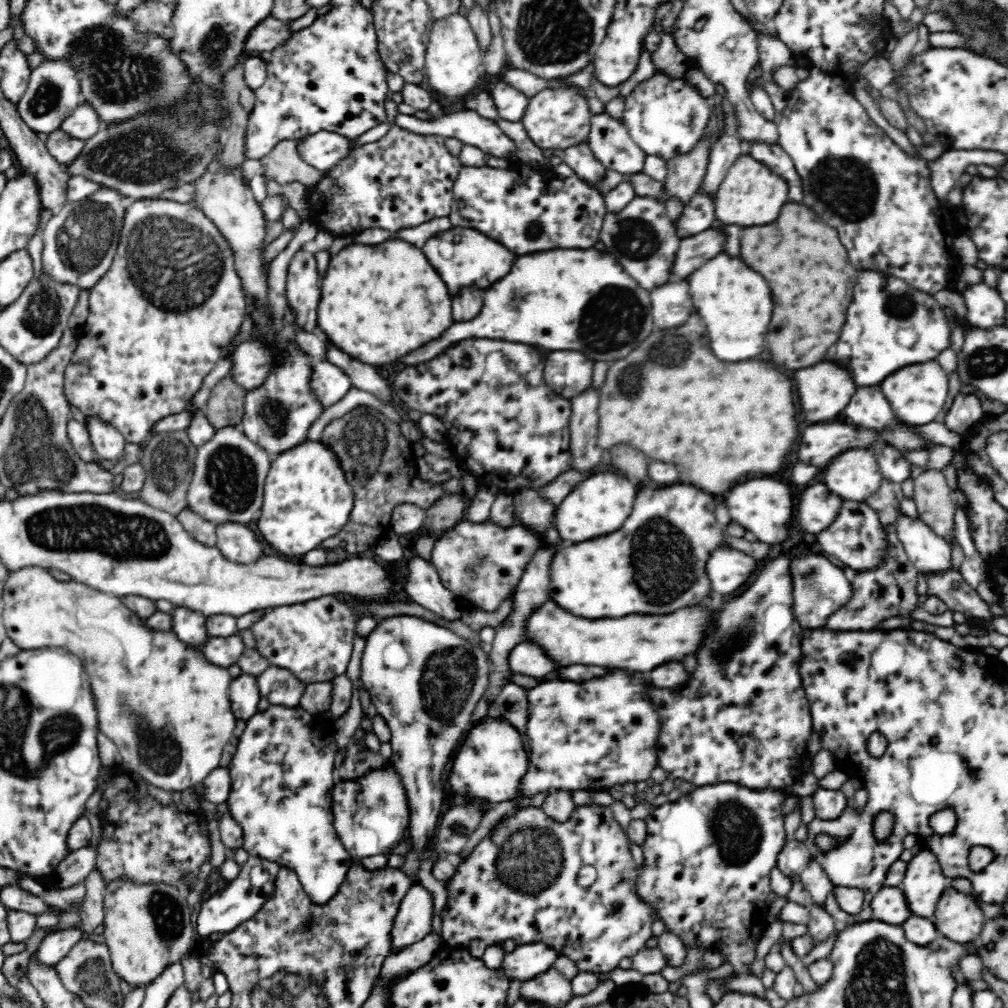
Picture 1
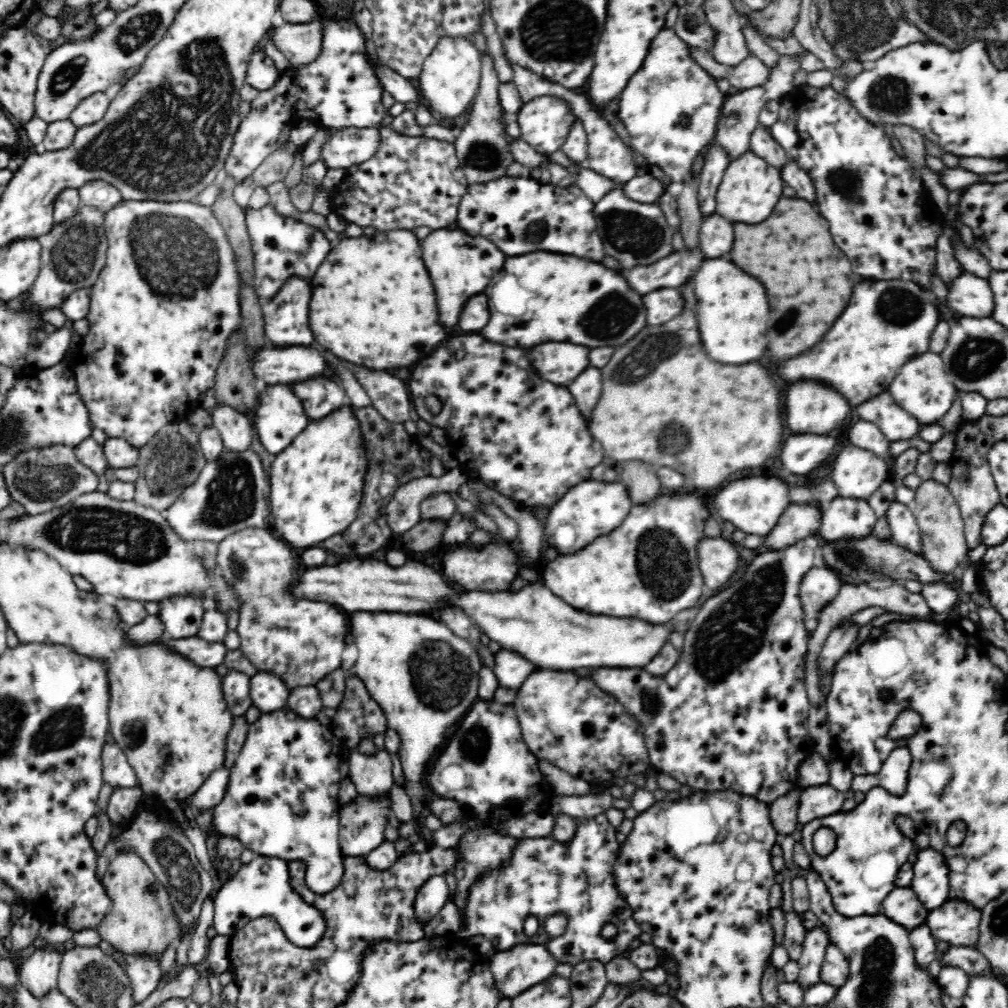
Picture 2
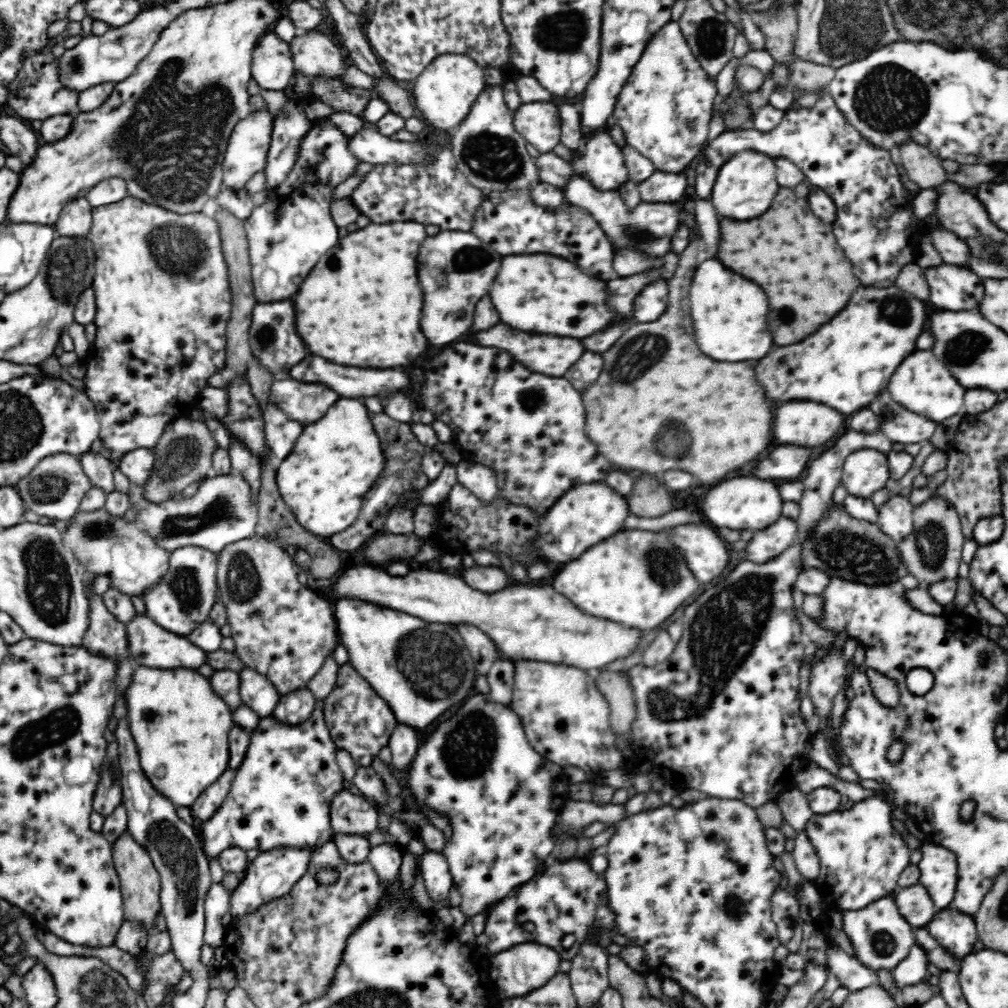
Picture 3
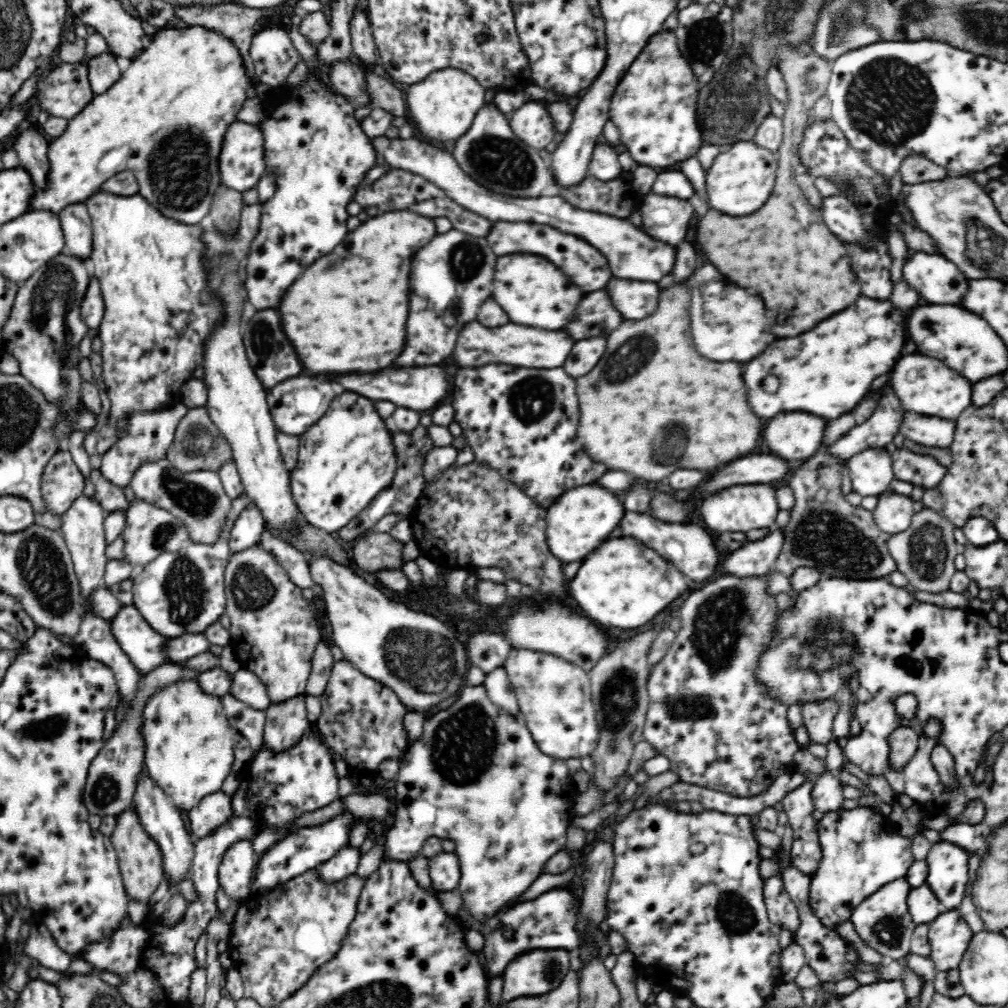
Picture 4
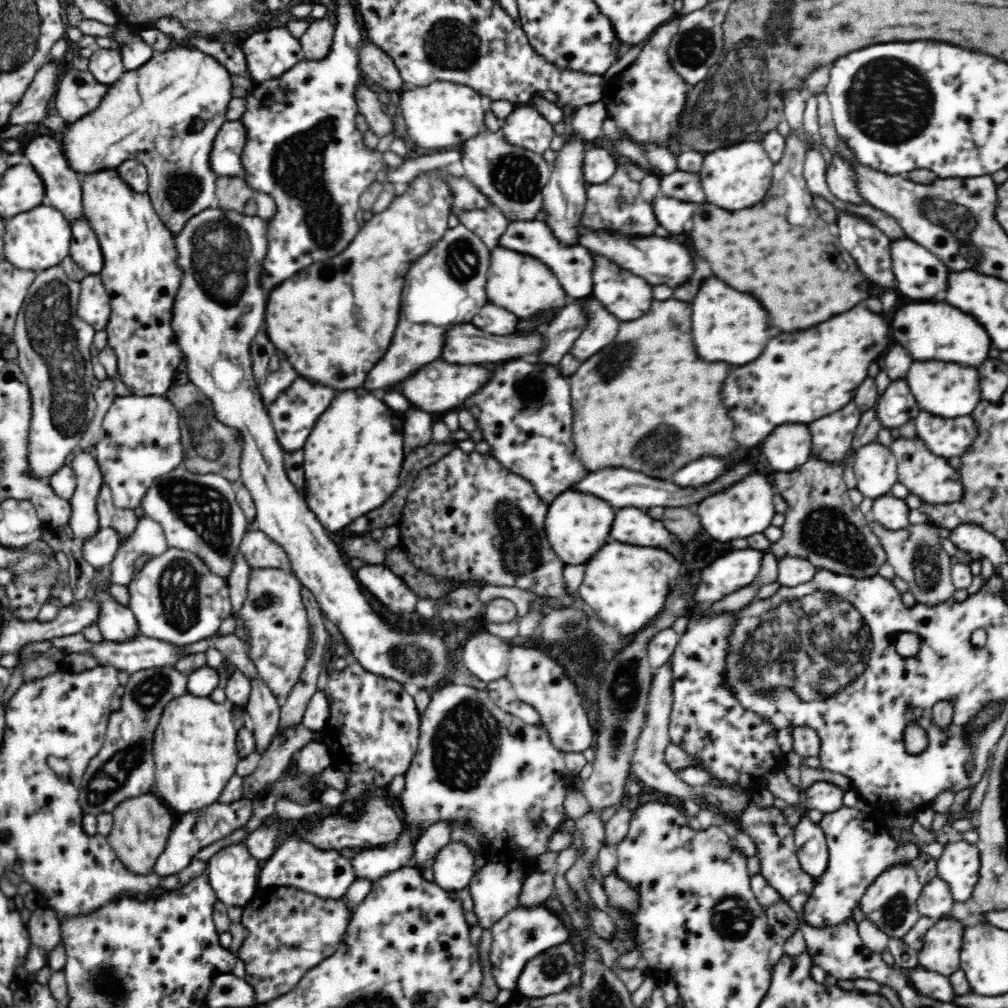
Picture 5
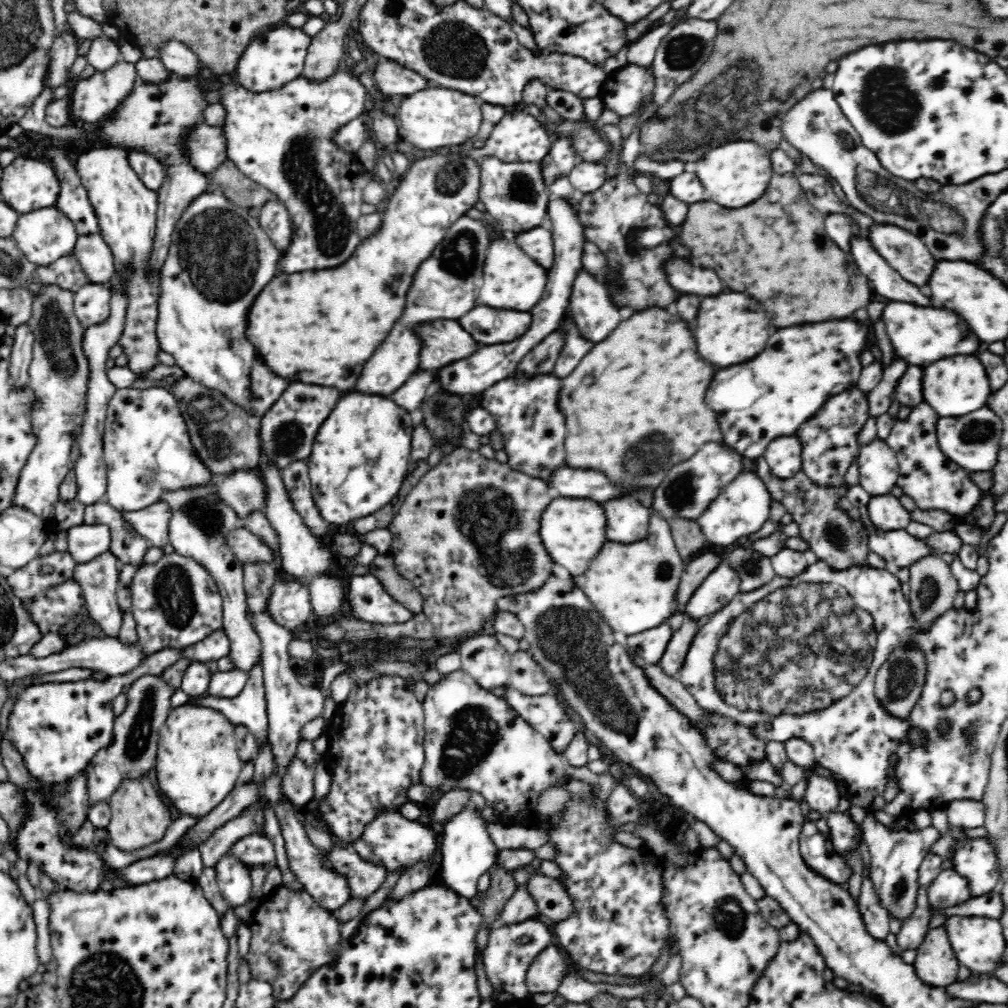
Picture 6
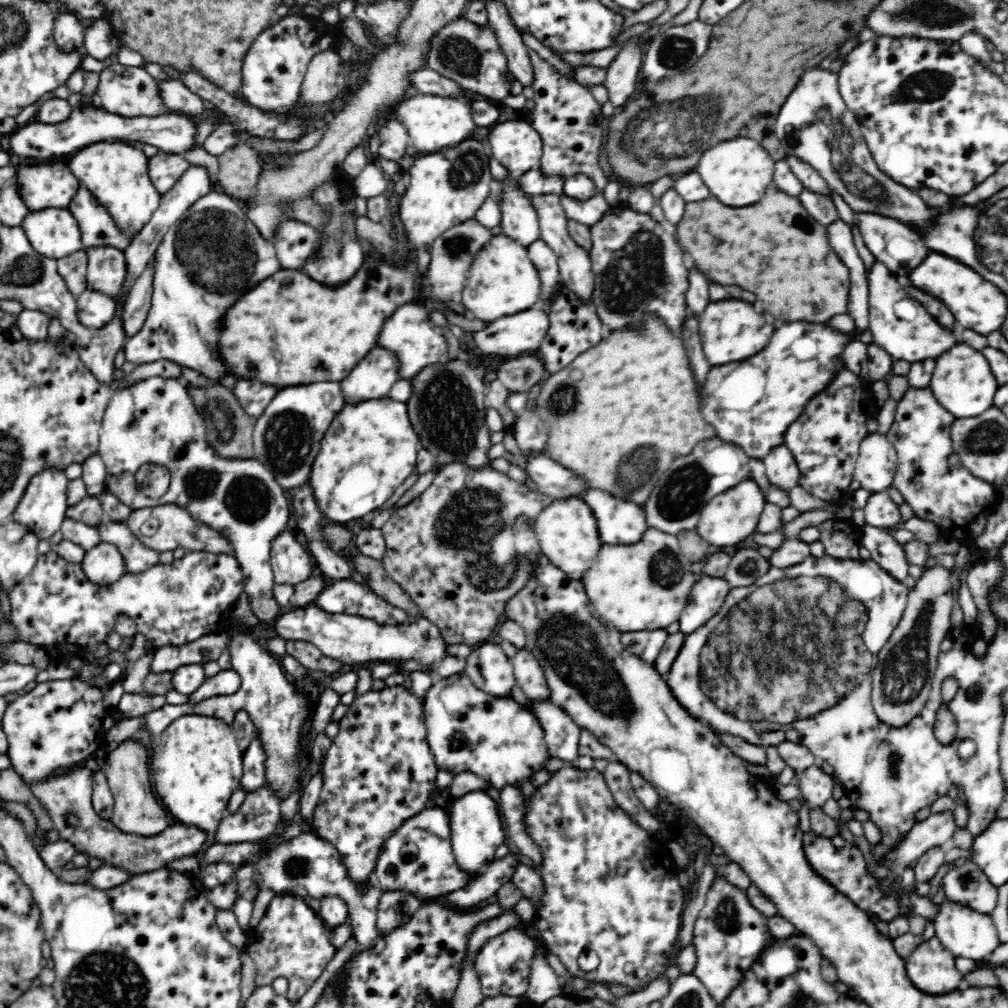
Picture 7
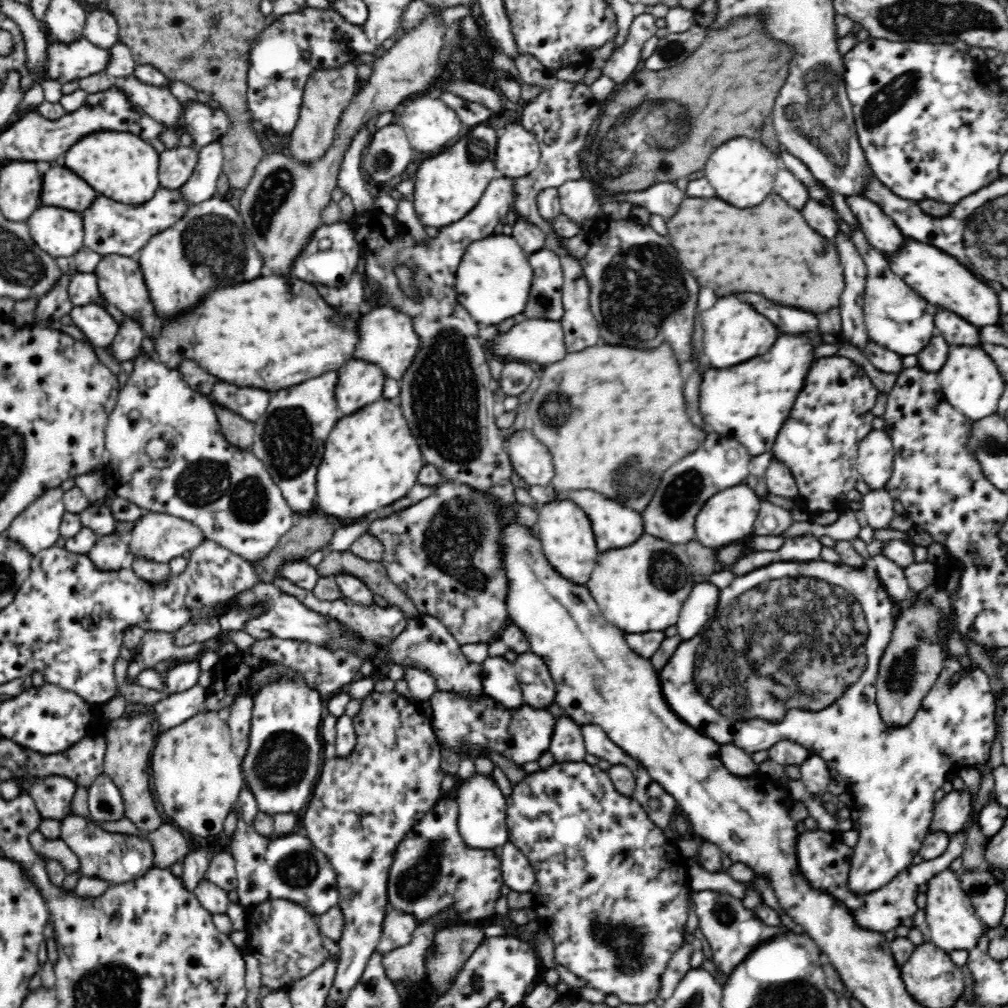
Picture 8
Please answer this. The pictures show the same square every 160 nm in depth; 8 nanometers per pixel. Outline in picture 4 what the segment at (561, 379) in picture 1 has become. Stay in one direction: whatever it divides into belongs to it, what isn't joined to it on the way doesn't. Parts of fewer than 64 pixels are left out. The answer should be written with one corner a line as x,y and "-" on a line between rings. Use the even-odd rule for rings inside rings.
470,322
460,332
454,350
454,364
458,366
484,366
486,362
502,362
526,368
560,368
564,366
574,340
566,332
534,330
530,326
504,324
502,328
486,328
478,322

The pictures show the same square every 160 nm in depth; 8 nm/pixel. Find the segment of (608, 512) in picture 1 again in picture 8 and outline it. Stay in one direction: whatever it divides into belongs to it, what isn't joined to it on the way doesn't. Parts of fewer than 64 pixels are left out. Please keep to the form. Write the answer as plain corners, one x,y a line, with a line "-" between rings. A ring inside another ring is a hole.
570,499
545,503
539,508
539,516
537,531
540,534
539,541
542,542
542,550
546,558
558,572
562,572
564,576
568,574
570,580
583,585
582,582
588,580
586,576
592,574
598,560
598,546
596,546
588,516
574,502
570,502

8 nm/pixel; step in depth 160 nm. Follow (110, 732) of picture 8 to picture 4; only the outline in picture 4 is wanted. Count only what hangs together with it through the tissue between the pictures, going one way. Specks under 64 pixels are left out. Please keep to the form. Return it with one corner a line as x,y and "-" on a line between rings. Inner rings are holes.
129,808
117,815
116,828
110,837
117,854
119,871
128,898
148,904
150,897
156,892
164,877
162,853
158,849
158,844
150,839
148,833
142,829
136,811

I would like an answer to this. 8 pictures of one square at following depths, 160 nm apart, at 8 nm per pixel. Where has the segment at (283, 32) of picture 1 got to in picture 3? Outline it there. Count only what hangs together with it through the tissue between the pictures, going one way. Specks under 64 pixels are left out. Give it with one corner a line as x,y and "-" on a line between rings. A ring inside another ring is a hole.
316,29
298,31
288,45
294,63
294,75
338,76
347,72
349,60
343,49

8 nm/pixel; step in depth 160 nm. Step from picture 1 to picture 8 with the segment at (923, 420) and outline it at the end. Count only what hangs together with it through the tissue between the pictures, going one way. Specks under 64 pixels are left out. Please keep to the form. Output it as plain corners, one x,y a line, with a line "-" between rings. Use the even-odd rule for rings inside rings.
952,346
946,364
937,372
943,396
958,412
971,421
986,418
998,410
998,402
1005,390
1004,379
992,358
982,348

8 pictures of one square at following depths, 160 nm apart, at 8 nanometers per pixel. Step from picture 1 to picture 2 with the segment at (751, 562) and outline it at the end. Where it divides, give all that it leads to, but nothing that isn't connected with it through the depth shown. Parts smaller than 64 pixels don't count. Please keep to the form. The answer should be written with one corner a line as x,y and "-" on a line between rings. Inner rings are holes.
704,537
698,547
699,567
704,576
706,588
720,588
738,570
740,553
736,544
730,544
723,537

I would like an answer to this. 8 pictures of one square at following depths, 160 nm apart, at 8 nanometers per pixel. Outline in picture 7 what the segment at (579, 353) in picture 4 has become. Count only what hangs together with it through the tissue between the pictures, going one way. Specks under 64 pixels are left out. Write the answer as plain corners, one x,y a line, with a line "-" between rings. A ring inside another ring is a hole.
546,193
533,198
533,205
538,213
539,229
541,230
540,239
544,240
548,246
558,255
559,276
563,280
564,288
570,289
574,295
586,303
590,304
593,300
595,289
595,274
592,270
591,258
584,247
575,244
567,229
568,218
560,205
558,195

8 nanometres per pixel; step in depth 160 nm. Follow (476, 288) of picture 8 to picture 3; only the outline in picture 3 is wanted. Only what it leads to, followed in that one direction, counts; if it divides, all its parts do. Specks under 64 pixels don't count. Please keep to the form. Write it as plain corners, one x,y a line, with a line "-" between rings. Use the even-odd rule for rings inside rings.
551,254
506,256
490,288
490,298
500,320
512,330
532,334
556,334
586,338
608,325
617,323
619,312
609,306
607,281
582,274
582,270
564,258

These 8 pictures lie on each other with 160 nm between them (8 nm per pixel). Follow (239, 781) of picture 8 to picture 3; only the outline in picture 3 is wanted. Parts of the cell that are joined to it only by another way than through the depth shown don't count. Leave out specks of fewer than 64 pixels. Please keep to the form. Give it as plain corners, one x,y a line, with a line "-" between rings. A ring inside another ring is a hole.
135,665
130,674
130,682
122,690
120,699
142,771
159,793
176,806
192,806
202,792
216,787
220,776
228,768
228,733
234,720
228,704
212,688
210,677
198,674
197,669
159,669

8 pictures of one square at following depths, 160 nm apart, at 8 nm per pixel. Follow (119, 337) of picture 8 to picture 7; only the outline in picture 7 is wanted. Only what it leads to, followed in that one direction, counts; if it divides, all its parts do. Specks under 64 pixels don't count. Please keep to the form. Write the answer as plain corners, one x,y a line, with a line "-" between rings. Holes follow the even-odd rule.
155,253
152,258
148,260
144,272
135,280
131,286
123,311
121,312
123,318
123,327
127,338
133,336
142,328
148,312
151,307
151,298
153,295
153,280
156,266

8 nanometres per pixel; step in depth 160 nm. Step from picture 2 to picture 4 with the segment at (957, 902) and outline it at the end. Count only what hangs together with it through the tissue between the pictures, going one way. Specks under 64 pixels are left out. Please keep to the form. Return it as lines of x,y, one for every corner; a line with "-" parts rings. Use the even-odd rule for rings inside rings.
947,910
928,923
929,943
932,949
929,956
940,970
959,968
960,961
975,935
968,919
964,919
963,911

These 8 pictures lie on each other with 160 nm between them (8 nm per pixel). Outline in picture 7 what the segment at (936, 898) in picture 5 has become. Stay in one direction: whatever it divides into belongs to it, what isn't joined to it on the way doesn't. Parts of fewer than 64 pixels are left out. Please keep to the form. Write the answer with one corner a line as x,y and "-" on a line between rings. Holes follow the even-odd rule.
969,860
964,866
952,868
941,880
946,900
970,907
982,914
991,914
996,906
998,889
988,881
984,872

